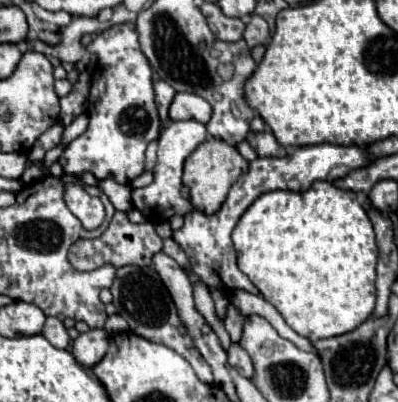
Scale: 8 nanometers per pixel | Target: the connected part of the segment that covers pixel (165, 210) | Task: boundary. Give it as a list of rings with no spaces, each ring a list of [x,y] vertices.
[[[183,120],[183,122],[171,122],[159,136],[159,150],[157,150],[157,164],[155,164],[155,180],[145,188],[131,188],[131,202],[133,208],[137,208],[147,222],[163,222],[163,218],[169,218],[173,214],[185,216],[191,210],[189,200],[181,196],[181,176],[183,176],[183,162],[185,158],[207,138],[207,128],[201,122],[195,120]]]

